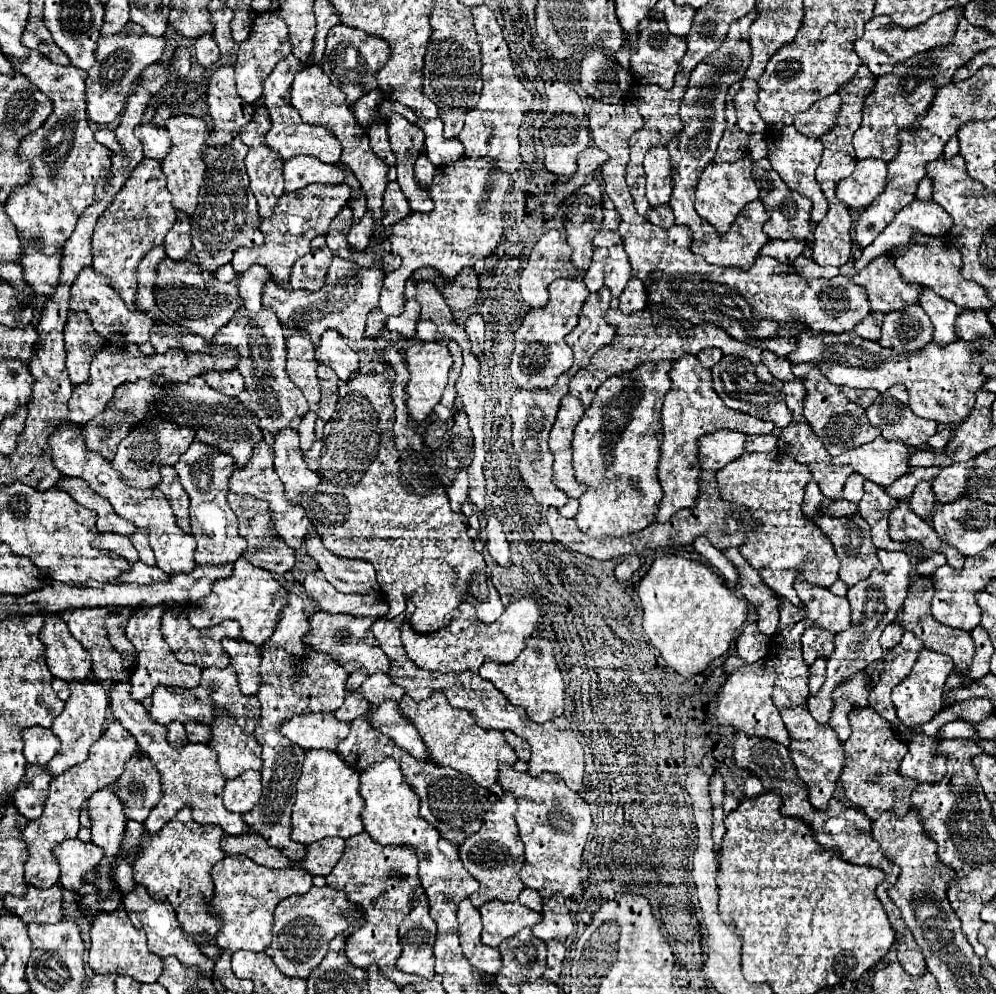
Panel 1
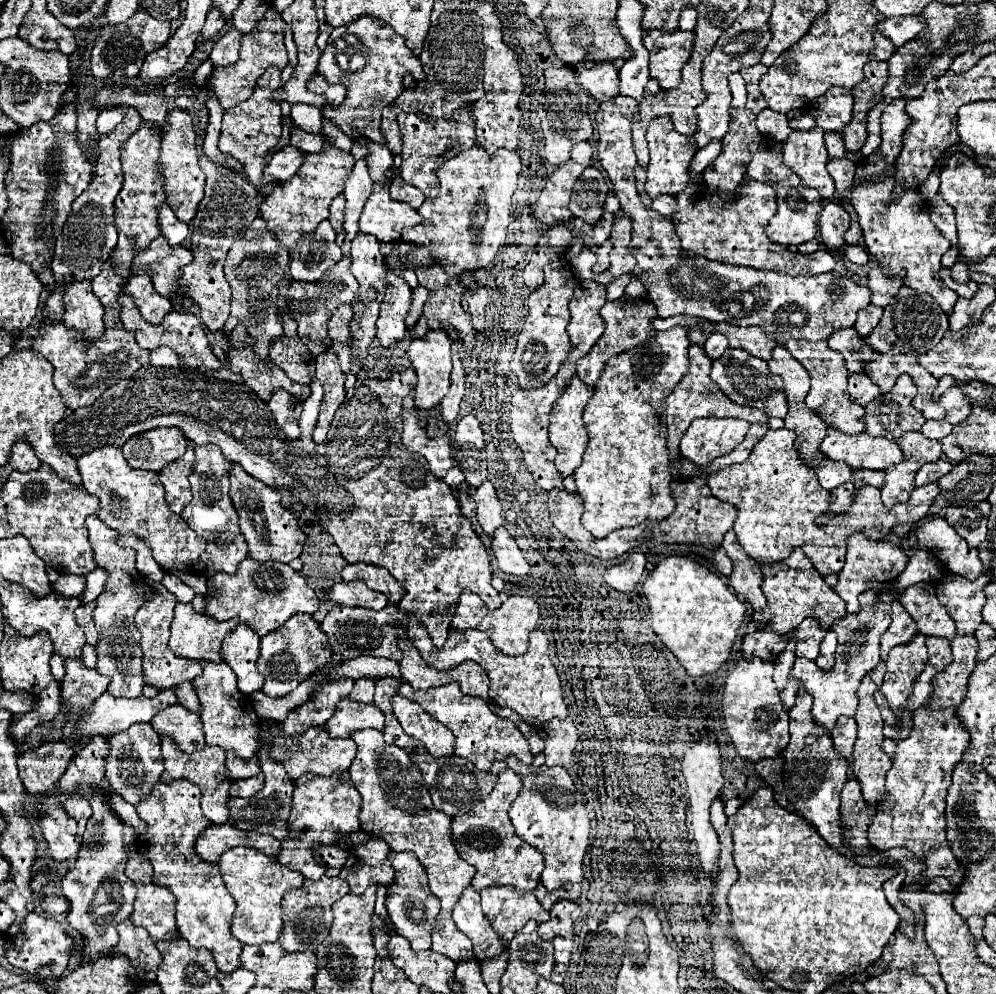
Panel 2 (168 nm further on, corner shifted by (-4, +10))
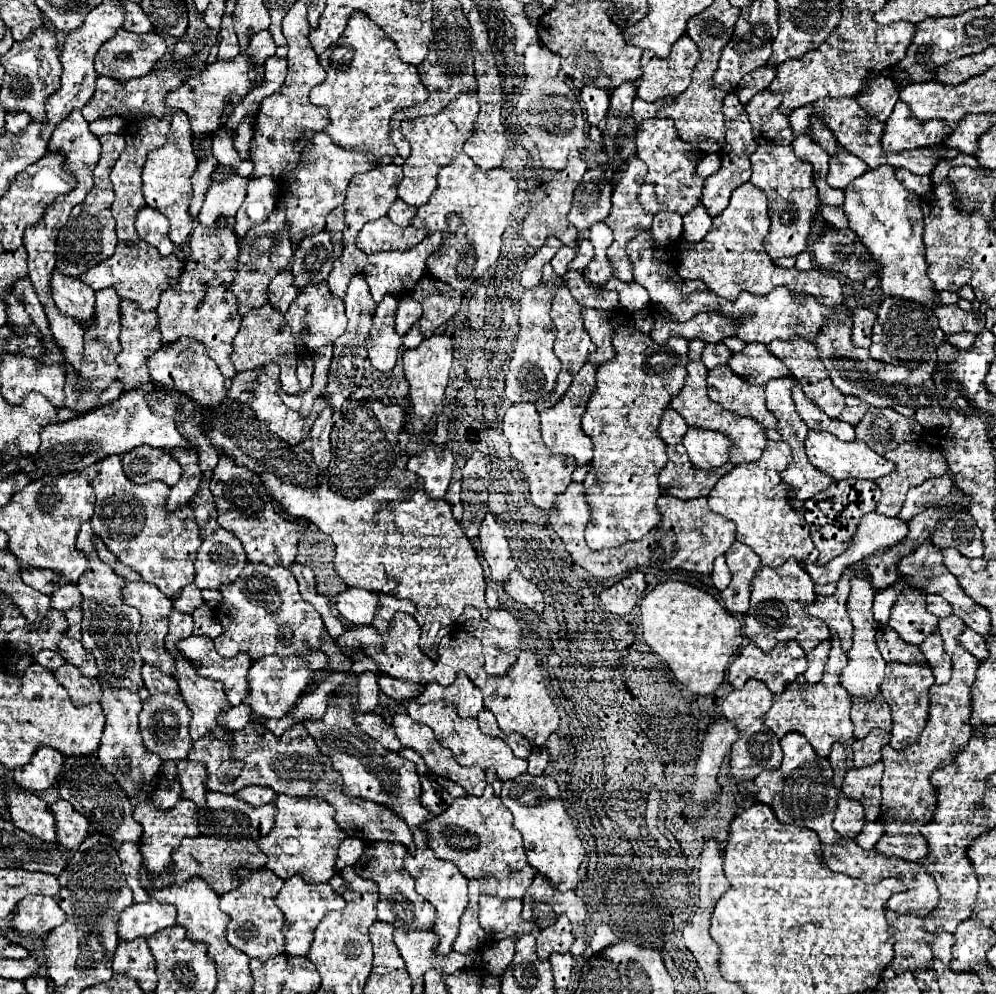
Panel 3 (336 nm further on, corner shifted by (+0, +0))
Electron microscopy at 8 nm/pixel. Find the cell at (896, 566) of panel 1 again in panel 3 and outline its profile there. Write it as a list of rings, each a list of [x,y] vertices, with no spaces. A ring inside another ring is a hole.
[[[831,638],[831,654],[823,674],[823,680],[817,684],[805,682],[803,676],[797,676],[781,694],[773,696],[773,706],[769,714],[765,714],[765,724],[783,738],[787,732],[801,732],[809,744],[815,748],[819,756],[829,756],[833,742],[847,742],[853,738],[853,722],[851,722],[851,696],[841,686],[841,670],[847,664],[847,652],[841,650],[841,642]]]

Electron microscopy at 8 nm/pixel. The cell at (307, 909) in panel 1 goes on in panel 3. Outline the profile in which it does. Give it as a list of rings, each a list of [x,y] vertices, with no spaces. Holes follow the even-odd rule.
[[[293,876],[293,878],[285,880],[281,892],[275,898],[275,904],[285,914],[285,926],[283,926],[285,954],[289,954],[289,956],[307,956],[309,946],[313,942],[315,928],[321,922],[321,918],[331,910],[341,910],[345,906],[345,900],[343,900],[343,896],[339,896],[331,890],[329,882],[307,884],[301,876]]]

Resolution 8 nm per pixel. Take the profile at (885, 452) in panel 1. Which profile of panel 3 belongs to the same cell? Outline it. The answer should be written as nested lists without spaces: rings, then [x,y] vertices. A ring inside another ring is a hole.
[[[809,430],[807,440],[805,440],[805,448],[807,448],[807,456],[809,462],[829,474],[835,480],[845,480],[845,478],[865,478],[865,480],[877,480],[881,476],[887,476],[895,466],[893,462],[889,462],[887,458],[883,458],[883,454],[877,454],[875,450],[871,450],[869,446],[865,446],[865,442],[843,442],[837,436],[829,434],[829,432],[817,432],[817,430]]]

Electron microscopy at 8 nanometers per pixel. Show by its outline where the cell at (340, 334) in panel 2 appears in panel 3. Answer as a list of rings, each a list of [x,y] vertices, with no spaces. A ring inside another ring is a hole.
[[[319,282],[315,286],[305,286],[305,290],[299,292],[299,296],[295,298],[295,302],[291,304],[289,312],[285,314],[285,320],[287,324],[291,326],[291,332],[293,336],[297,332],[301,332],[301,328],[309,328],[309,334],[305,336],[305,344],[309,348],[321,348],[325,344],[333,344],[343,332],[345,332],[345,326],[347,326],[347,318],[345,318],[345,306],[343,306],[343,300],[333,296],[329,292],[329,286],[325,282]]]

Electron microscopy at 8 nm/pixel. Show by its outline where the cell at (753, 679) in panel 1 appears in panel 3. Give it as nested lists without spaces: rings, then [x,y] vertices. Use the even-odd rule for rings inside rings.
[[[749,680],[743,688],[735,688],[729,692],[729,696],[723,700],[721,710],[723,716],[737,726],[737,740],[731,746],[731,774],[745,782],[755,780],[759,772],[769,768],[779,768],[783,760],[783,750],[779,746],[779,738],[763,724],[763,714],[769,712],[769,706],[773,704],[771,690],[761,680]]]

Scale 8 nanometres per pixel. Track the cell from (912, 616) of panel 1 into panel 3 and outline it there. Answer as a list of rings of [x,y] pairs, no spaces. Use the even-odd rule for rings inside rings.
[[[907,588],[899,594],[891,608],[889,626],[909,644],[921,644],[929,634],[937,632],[937,618],[925,610],[925,592]]]

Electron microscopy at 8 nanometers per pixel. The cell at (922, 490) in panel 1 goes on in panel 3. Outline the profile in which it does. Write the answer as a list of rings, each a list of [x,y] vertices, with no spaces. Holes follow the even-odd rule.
[[[943,474],[939,478],[929,478],[923,484],[911,488],[907,492],[907,500],[899,512],[901,520],[911,520],[917,512],[921,512],[923,508],[929,508],[931,504],[937,504],[941,498],[945,498],[949,494],[953,486],[953,480]]]

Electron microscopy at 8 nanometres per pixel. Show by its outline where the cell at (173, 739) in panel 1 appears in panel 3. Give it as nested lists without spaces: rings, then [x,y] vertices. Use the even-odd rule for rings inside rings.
[[[157,694],[145,700],[143,710],[139,714],[139,730],[147,750],[155,752],[163,760],[173,760],[173,762],[185,760],[189,750],[193,750],[193,740],[189,736],[189,722],[191,722],[191,712],[185,706],[183,698],[173,698],[165,694]]]

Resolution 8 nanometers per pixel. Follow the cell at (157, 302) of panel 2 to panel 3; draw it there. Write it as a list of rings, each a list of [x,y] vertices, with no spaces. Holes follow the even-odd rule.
[[[121,300],[121,352],[117,354],[117,364],[121,366],[117,372],[117,378],[123,382],[123,390],[131,390],[141,386],[143,382],[149,382],[149,370],[145,366],[145,360],[157,350],[161,348],[161,332],[157,326],[157,312],[145,312],[141,310],[135,302],[129,300]]]

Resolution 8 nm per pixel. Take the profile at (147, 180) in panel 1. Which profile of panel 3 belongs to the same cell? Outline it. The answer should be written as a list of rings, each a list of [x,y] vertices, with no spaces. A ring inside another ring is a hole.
[[[143,118],[139,122],[129,124],[123,130],[127,146],[111,170],[111,184],[115,188],[115,202],[113,202],[111,210],[113,210],[113,218],[117,220],[119,242],[125,242],[125,244],[137,244],[139,242],[139,234],[135,230],[135,218],[137,218],[137,210],[145,208],[145,198],[141,194],[141,170],[143,170],[147,152],[159,148],[165,142],[167,132],[169,132],[169,122],[165,118]]]

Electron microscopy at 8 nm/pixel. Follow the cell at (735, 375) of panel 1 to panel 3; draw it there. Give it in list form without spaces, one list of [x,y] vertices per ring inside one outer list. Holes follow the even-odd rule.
[[[717,366],[707,374],[709,398],[719,402],[723,408],[757,420],[763,428],[775,428],[777,418],[765,406],[765,386],[749,386],[745,378],[737,378],[733,370]]]

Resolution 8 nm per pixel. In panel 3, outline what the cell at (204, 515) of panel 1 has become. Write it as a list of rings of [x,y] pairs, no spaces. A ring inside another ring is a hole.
[[[203,472],[201,478],[201,486],[197,488],[197,494],[193,494],[193,498],[189,500],[189,506],[195,514],[195,522],[201,528],[201,546],[197,550],[197,560],[195,560],[195,586],[197,588],[211,588],[217,590],[221,584],[231,584],[241,570],[245,568],[245,552],[241,542],[237,540],[237,536],[229,534],[221,524],[217,524],[217,510],[215,510],[215,502],[213,502],[213,492],[209,488],[211,482],[211,474],[213,472]]]

